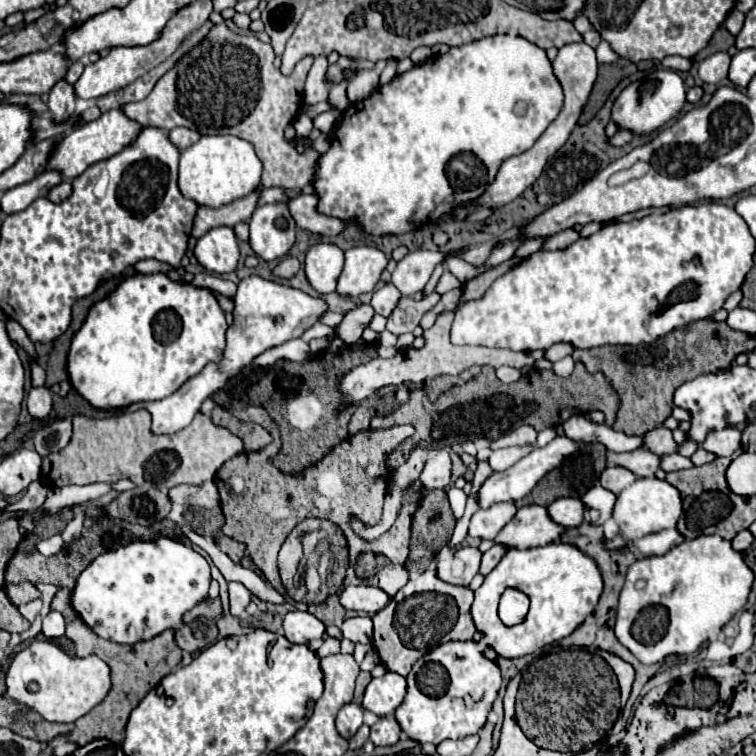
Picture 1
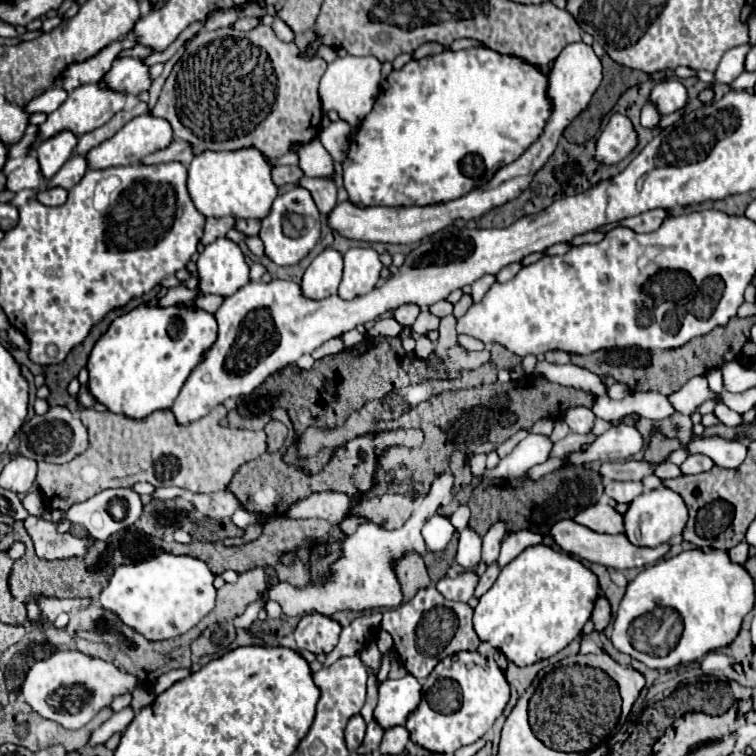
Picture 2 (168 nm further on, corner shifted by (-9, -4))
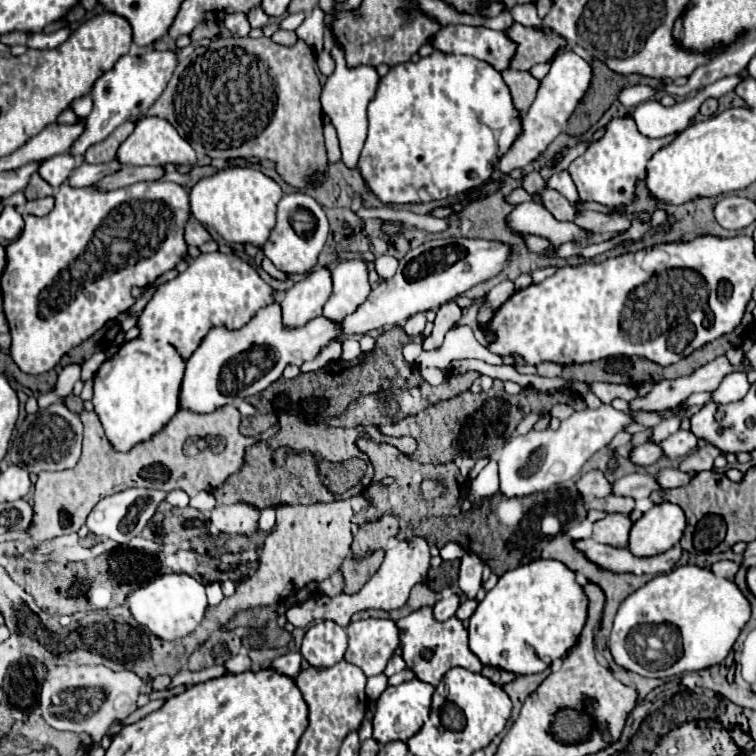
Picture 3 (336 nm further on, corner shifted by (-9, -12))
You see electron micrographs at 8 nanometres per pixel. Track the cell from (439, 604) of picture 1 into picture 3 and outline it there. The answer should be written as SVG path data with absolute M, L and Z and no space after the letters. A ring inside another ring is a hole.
M426 606L408 614L406 618L400 618L396 624L400 628L402 658L408 664L408 668L416 674L416 678L420 678L422 682L438 686L442 676L454 666L462 666L470 672L482 670L480 660L468 648L468 630L456 616L446 622L436 622L432 616L432 608Z

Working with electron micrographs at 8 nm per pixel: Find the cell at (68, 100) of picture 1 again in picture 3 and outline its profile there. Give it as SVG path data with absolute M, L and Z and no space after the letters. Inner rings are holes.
M58 154L58 156L44 160L38 172L54 190L58 190L58 186L70 178L72 170L74 170L74 156L72 154Z

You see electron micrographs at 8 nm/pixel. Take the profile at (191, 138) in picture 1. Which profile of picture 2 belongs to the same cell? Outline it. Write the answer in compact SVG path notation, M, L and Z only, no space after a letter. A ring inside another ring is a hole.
M172 140L168 148L162 148L158 152L152 152L150 156L142 158L144 164L158 164L158 162L182 162L184 166L188 166L194 158L194 146L186 140Z

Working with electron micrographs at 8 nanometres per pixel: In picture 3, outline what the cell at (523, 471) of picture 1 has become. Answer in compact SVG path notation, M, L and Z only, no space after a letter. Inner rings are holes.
M644 442L644 444L640 444L640 446L632 452L630 460L632 460L636 466L650 466L650 464L658 462L662 456L664 456L664 452L662 452L660 444Z

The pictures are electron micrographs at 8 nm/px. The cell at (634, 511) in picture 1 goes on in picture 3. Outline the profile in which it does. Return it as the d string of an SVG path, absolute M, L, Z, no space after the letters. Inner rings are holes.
M670 502L650 508L630 530L630 552L634 556L656 556L680 542L686 528L682 508Z

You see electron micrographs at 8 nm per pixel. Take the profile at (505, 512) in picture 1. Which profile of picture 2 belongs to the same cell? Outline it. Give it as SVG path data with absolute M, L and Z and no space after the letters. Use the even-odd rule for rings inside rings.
M498 520L498 524L492 524L486 532L486 536L482 538L482 560L486 564L492 564L498 554L500 554L500 544L506 538L506 524L502 524L502 520Z

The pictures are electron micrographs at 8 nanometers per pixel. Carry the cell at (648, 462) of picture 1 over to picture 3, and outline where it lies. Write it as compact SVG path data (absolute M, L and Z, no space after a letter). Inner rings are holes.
M588 472L584 474L578 482L576 482L576 490L582 498L602 498L602 496L608 496L610 494L610 484L604 476L604 472Z

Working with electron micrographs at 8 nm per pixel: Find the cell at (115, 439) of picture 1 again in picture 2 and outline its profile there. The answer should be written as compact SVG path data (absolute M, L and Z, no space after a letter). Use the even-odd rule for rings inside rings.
M222 404L188 426L178 426L170 410L158 410L142 420L134 420L122 414L86 408L80 412L80 420L88 428L88 450L66 464L40 462L36 478L38 488L44 492L48 508L62 510L106 488L128 488L136 482L148 482L156 488L178 486L190 492L224 490L244 462L266 452L266 432L226 428L220 424L222 418L226 418L226 408Z

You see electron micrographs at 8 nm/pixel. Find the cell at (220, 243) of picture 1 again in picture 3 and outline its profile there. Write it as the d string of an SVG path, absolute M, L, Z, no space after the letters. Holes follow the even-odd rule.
M200 254L174 280L168 280L156 288L138 318L138 338L164 340L176 348L182 360L188 360L210 328L240 328L250 322L258 310L266 308L274 300L274 288L266 284L250 264L232 254Z

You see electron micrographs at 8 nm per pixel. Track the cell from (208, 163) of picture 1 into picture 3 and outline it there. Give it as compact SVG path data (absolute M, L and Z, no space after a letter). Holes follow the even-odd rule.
M230 168L202 178L190 192L190 208L200 224L216 230L226 242L262 248L276 224L276 204L280 198L282 188L260 170Z

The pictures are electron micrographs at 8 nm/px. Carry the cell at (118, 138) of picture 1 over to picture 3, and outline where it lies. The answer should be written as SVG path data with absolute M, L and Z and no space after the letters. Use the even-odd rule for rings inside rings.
M142 118L136 124L136 130L122 142L118 148L118 162L132 166L162 166L162 164L182 164L196 166L198 158L194 148L176 132L176 128L164 118Z

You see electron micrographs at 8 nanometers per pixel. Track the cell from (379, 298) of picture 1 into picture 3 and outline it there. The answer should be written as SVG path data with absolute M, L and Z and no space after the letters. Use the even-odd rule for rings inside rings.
M414 314L404 324L404 330L406 330L408 336L418 336L418 334L422 334L424 326L426 326L426 316L424 314Z

